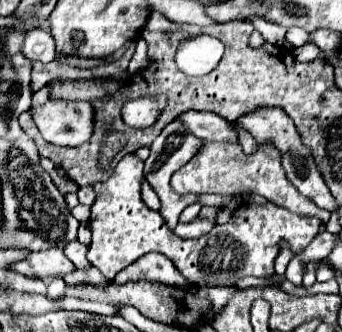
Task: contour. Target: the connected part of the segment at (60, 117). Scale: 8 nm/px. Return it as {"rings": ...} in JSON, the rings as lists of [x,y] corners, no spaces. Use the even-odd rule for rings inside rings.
{"rings":[[[48,100],[46,104],[32,106],[32,118],[42,134],[42,138],[56,146],[80,146],[92,136],[92,106],[78,100]]]}

